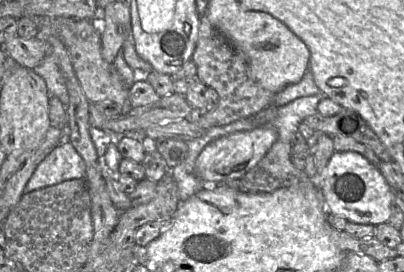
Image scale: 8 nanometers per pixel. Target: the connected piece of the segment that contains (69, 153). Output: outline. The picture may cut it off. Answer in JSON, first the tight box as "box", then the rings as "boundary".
{"box":[24,141,85,194],"boundary":[[[63,141],[38,164],[24,191],[26,194],[85,177],[85,161],[69,141]]]}

